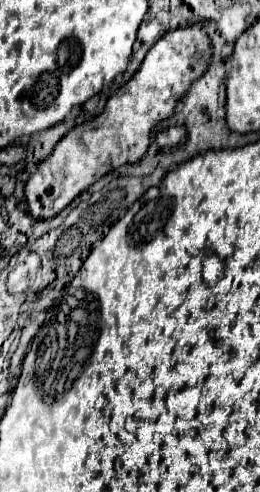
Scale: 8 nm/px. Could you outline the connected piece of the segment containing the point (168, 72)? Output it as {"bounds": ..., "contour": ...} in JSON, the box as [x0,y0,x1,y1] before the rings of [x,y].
{"bounds":[25,24,209,220],"contour":[[[195,24],[165,32],[165,36],[151,46],[135,76],[107,100],[105,110],[69,130],[55,146],[53,154],[39,162],[37,172],[25,184],[27,212],[33,216],[33,220],[57,216],[107,172],[123,164],[139,162],[149,148],[149,132],[159,120],[165,120],[175,112],[183,92],[187,92],[195,76],[205,72],[209,56],[209,40],[201,26]]]}

